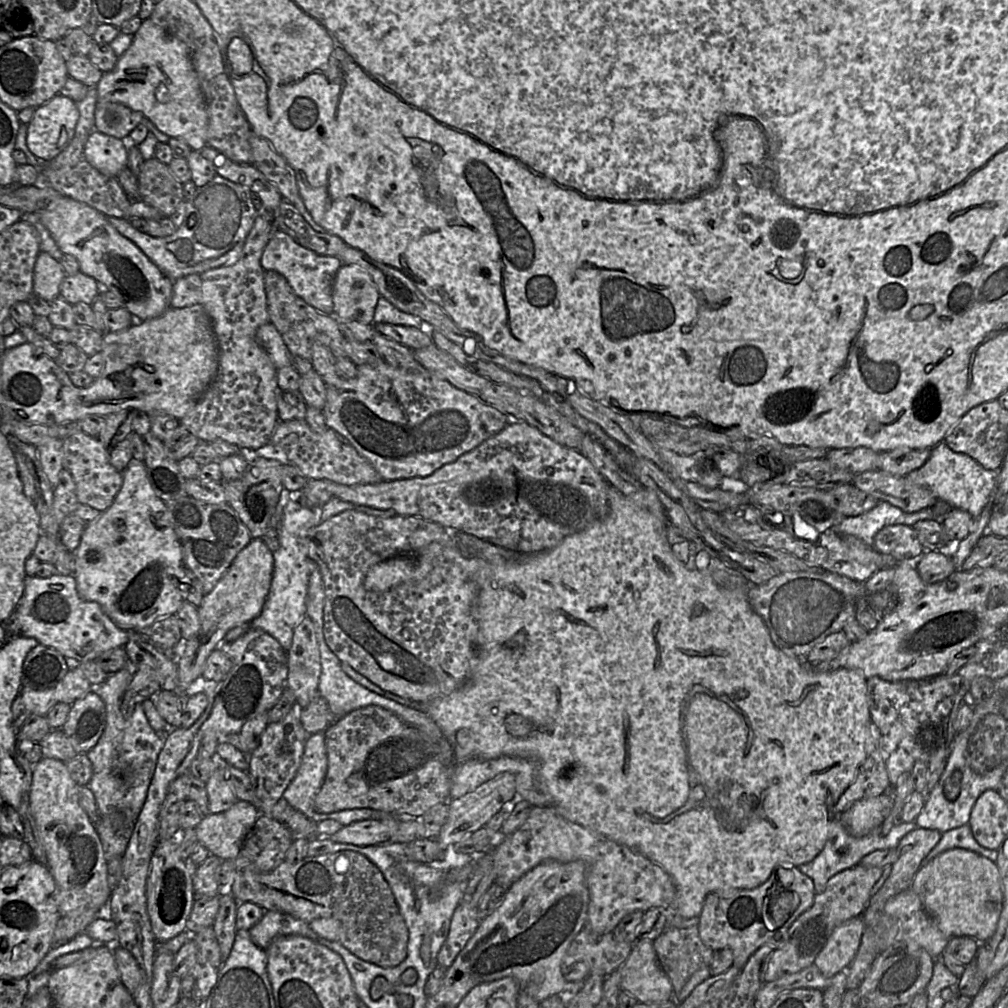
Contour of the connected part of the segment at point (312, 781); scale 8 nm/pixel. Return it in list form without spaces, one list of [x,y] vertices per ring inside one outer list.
[[[324,732],[308,735],[300,766],[282,798],[315,823],[331,819],[315,810],[315,797],[328,767]]]

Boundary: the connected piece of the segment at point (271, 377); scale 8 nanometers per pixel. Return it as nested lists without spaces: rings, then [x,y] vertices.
[[[206,145],[200,154],[213,162],[217,174],[248,187],[257,193],[263,204],[236,262],[201,273],[200,304],[208,313],[219,346],[216,377],[195,406],[180,419],[198,439],[206,443],[224,440],[237,446],[241,453],[250,453],[270,443],[278,424],[277,369],[267,352],[256,342],[257,329],[270,322],[264,285],[262,253],[279,230],[279,207],[282,195],[254,165],[239,164],[218,150]]]

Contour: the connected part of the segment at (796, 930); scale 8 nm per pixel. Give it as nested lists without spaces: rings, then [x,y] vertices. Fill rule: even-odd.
[[[856,865],[831,877],[822,893],[816,893],[812,906],[791,925],[783,946],[773,950],[763,975],[770,982],[813,964],[832,932],[849,919],[861,916],[870,900],[870,891],[882,875],[882,868]]]

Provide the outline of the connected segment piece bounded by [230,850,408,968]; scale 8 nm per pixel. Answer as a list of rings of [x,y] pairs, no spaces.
[[[339,851],[315,857],[305,857],[290,864],[283,861],[269,872],[260,871],[251,861],[243,857],[233,860],[235,879],[230,893],[241,902],[253,902],[265,911],[289,914],[307,923],[318,918],[333,918],[343,926],[340,943],[358,958],[380,967],[399,965],[407,955],[408,929],[399,911],[395,897],[380,869],[364,855],[350,851]]]

